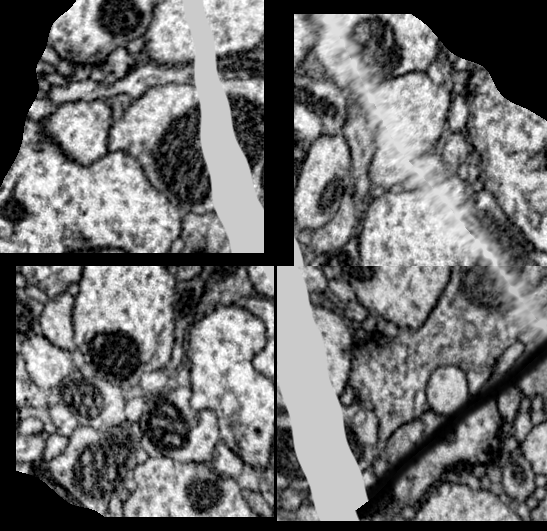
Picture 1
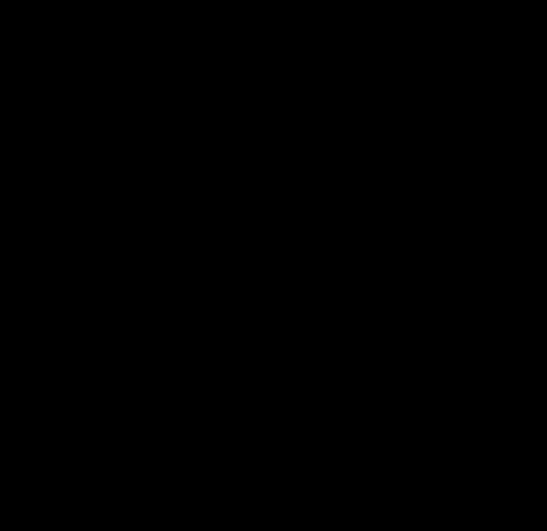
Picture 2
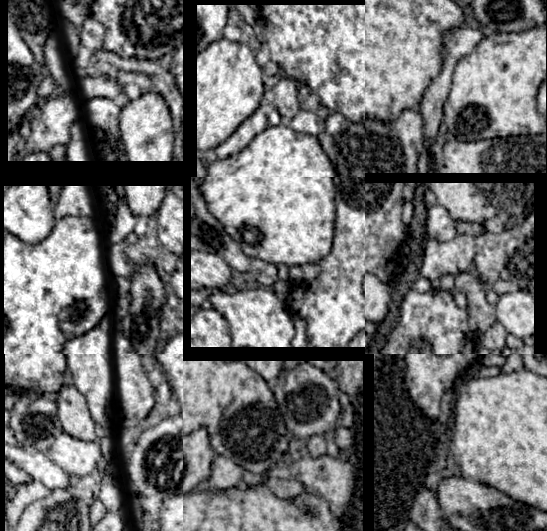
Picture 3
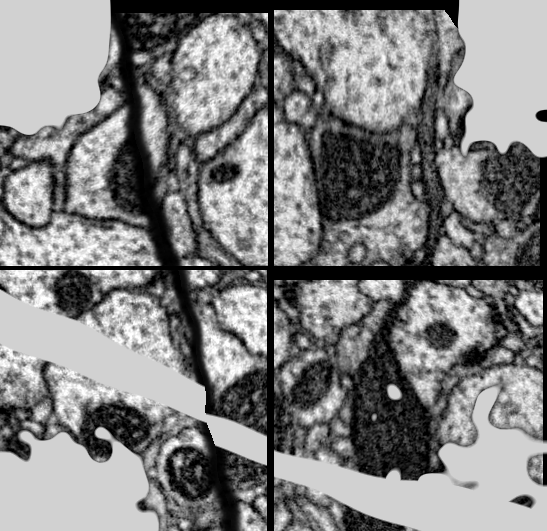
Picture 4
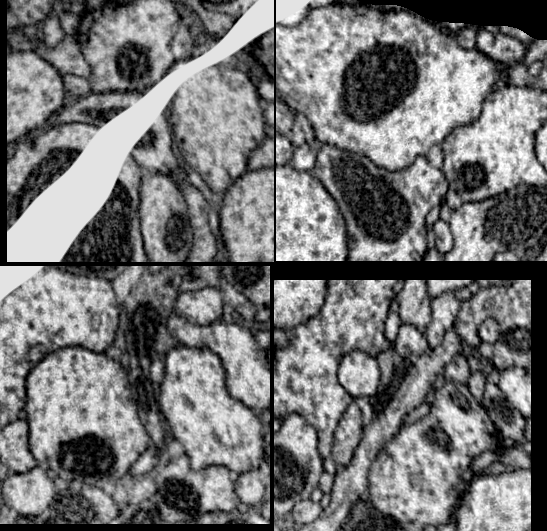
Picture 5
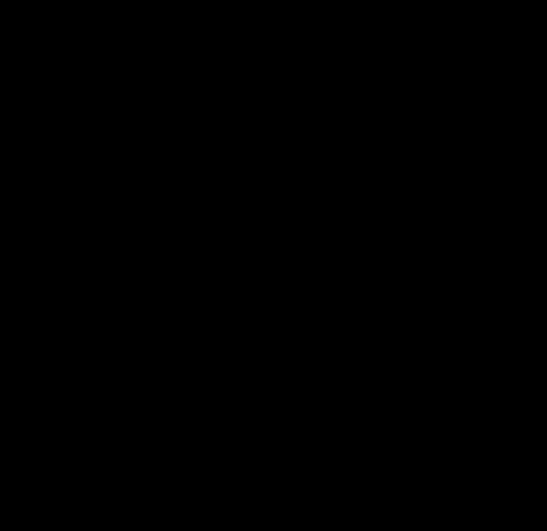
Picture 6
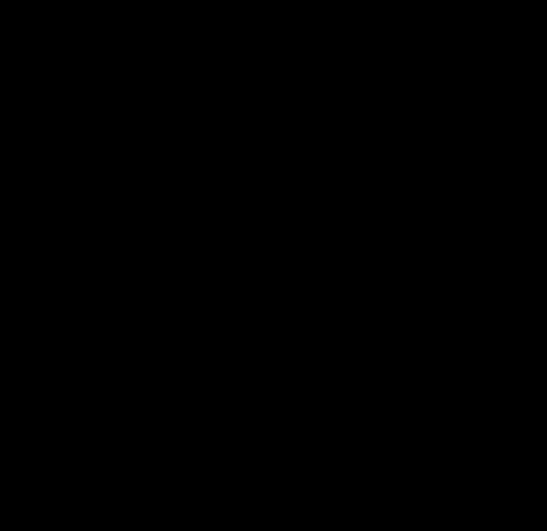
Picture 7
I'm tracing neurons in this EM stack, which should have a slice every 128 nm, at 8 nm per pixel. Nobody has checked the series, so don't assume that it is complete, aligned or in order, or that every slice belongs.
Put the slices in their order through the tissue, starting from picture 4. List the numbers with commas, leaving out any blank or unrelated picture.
4, 3, 1, 5

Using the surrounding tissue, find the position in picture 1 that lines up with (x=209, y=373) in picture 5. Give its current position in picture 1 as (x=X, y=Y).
(x=251, y=335)

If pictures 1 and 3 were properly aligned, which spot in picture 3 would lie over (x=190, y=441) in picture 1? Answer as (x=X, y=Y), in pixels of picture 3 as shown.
(x=194, y=460)

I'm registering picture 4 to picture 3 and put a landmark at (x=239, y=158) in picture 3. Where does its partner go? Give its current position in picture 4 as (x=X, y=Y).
(x=228, y=142)

